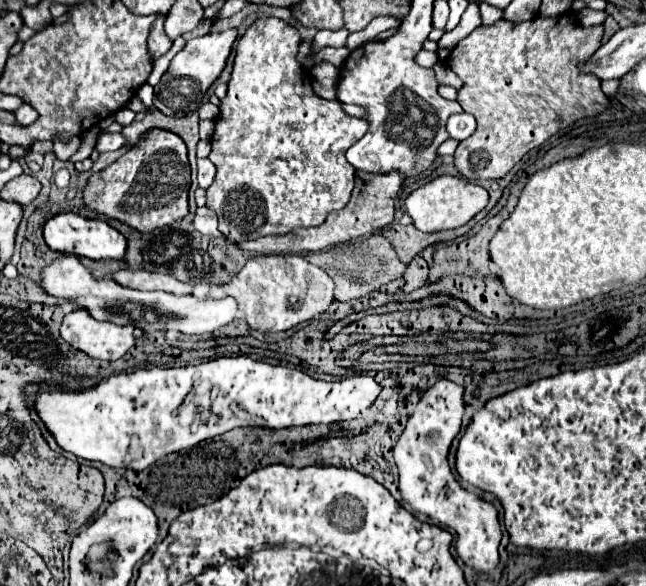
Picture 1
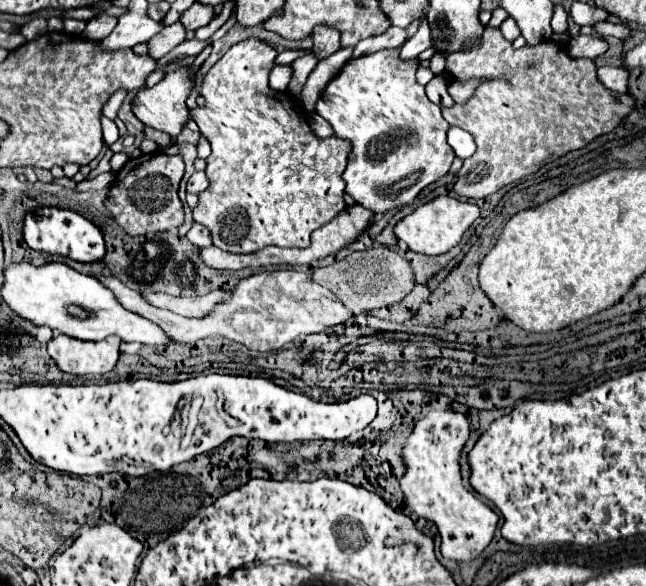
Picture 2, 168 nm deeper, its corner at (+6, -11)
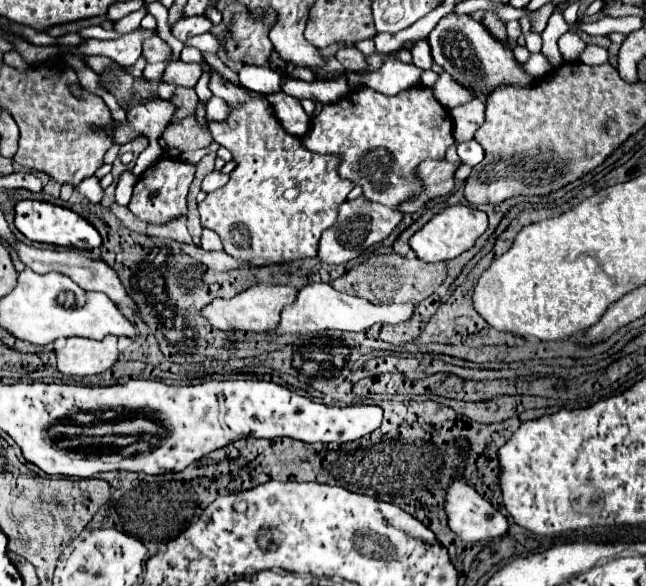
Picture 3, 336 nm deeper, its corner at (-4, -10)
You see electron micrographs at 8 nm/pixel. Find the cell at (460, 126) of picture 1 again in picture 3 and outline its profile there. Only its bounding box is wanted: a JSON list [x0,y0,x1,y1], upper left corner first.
[457,140,483,166]

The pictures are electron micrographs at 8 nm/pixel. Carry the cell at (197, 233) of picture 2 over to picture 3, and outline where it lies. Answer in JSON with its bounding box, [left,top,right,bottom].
[201,230,223,250]

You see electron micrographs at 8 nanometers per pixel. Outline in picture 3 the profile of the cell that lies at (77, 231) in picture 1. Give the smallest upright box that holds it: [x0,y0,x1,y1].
[15,200,101,250]

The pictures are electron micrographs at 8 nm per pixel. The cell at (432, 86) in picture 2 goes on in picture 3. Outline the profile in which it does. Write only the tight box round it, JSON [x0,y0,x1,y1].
[449,98,485,144]

